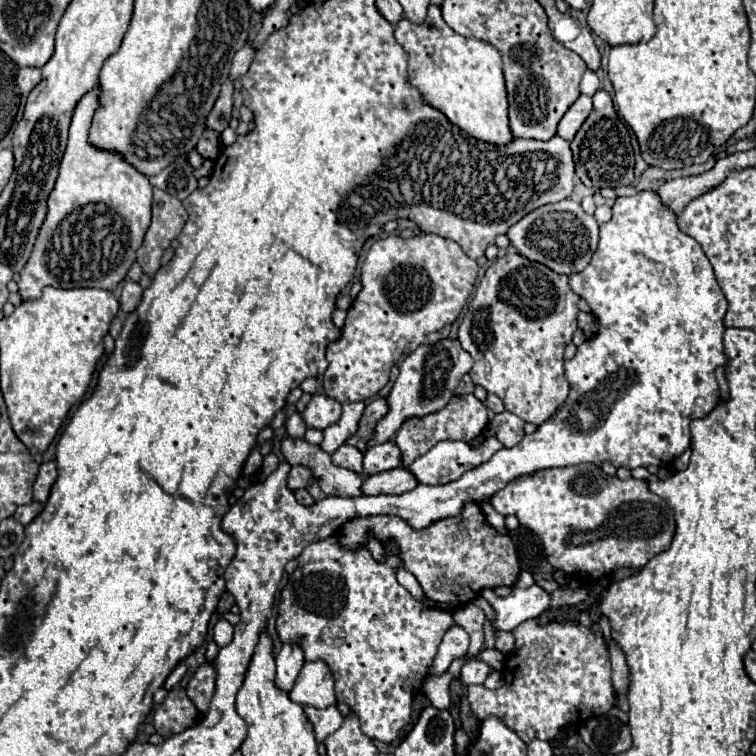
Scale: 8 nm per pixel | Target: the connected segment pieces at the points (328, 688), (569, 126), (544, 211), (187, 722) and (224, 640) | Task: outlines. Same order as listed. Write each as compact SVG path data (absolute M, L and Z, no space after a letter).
M307 662L289 692L289 698L301 706L327 708L335 704L335 680L325 662Z
M579 96L577 102L565 112L565 116L561 118L561 124L557 128L557 134L563 138L563 140L573 140L573 136L579 132L581 124L587 120L589 112L593 110L593 102L589 96Z
M567 198L529 212L509 228L507 236L511 240L511 246L515 246L521 256L541 262L557 274L571 276L575 272L581 272L591 262L591 256L597 250L599 242L599 224L581 208L579 202Z
M173 688L167 692L165 700L157 706L153 716L153 726L157 734L163 738L171 738L187 730L187 726L195 726L199 718L199 710L187 696L185 688Z
M219 620L213 628L213 638L219 646L225 646L233 640L233 626L227 620Z

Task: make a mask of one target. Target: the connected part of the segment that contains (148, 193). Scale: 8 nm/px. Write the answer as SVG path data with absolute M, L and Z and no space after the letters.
M95 86L73 110L69 142L59 166L55 188L47 200L47 216L39 228L33 252L19 274L23 302L37 300L45 286L113 290L135 262L135 252L151 222L153 190L149 178L119 152L101 150L89 142L101 90Z

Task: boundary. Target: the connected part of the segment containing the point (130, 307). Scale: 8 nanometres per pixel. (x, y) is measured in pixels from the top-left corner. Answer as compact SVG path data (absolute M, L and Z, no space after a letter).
M127 280L125 286L123 286L123 292L121 292L121 298L119 298L121 310L123 310L125 314L131 314L131 312L139 306L141 296L143 296L143 288L141 288L139 284Z

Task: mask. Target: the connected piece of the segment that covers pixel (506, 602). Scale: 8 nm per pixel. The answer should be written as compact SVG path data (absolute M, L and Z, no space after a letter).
M533 584L531 588L513 588L513 592L505 598L497 596L493 590L481 592L481 596L491 604L495 610L493 628L513 632L519 624L541 616L549 606L549 594Z

